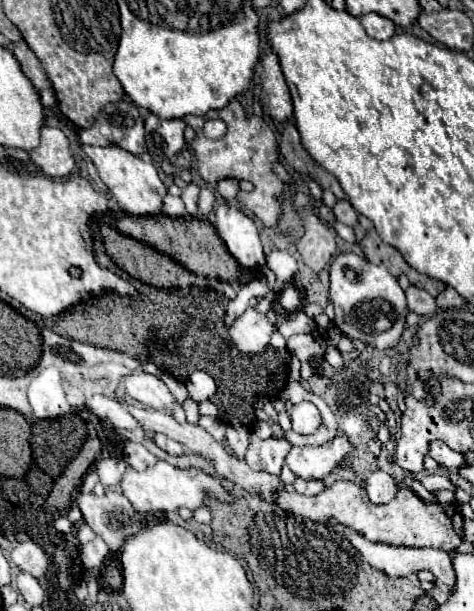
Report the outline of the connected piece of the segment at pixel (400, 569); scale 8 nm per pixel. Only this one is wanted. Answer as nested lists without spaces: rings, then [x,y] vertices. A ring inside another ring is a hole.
[[[334,524],[334,526],[328,526],[328,528],[334,528],[336,532],[344,534],[350,544],[362,554],[362,558],[376,570],[384,570],[388,576],[408,576],[408,574],[414,574],[414,572],[420,572],[420,570],[430,570],[434,574],[436,580],[444,582],[450,590],[454,590],[454,568],[452,568],[452,556],[450,552],[446,550],[434,550],[434,548],[408,548],[408,546],[390,546],[390,544],[376,544],[376,542],[368,542],[364,536],[348,530],[346,526],[340,526],[340,524]]]

